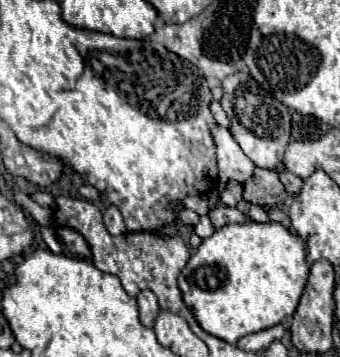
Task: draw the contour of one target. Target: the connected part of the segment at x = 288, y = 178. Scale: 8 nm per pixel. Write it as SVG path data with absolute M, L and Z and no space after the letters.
M283 171L283 173L279 173L279 179L285 183L287 193L291 193L291 195L297 195L297 193L301 191L301 187L303 187L303 179L297 177L297 175L293 175L291 171Z

